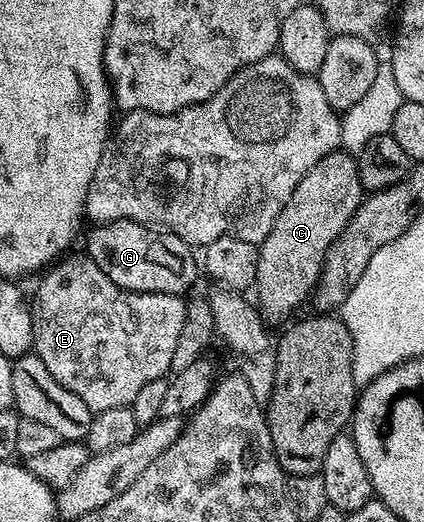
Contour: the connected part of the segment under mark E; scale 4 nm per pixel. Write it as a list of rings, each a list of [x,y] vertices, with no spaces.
[[[80,253],[62,257],[40,275],[41,283],[33,298],[31,294],[32,349],[39,360],[47,364],[51,376],[55,376],[63,388],[75,392],[75,396],[79,396],[89,410],[96,412],[120,406],[132,407],[143,384],[151,384],[151,380],[165,378],[170,373],[171,355],[175,353],[175,343],[183,328],[186,299],[180,294],[119,288],[106,276],[103,268],[89,258],[88,253]]]

